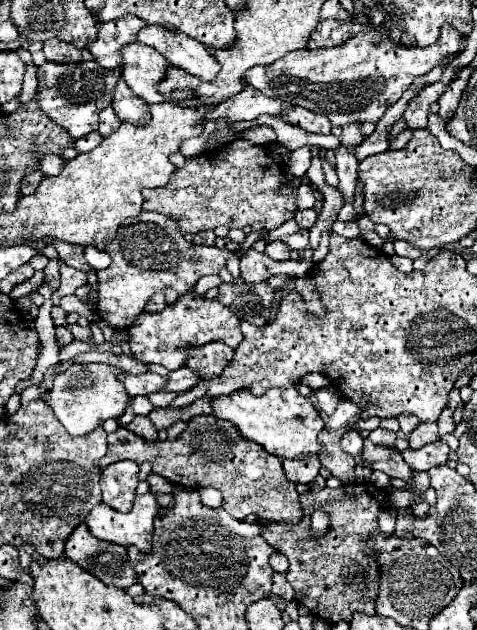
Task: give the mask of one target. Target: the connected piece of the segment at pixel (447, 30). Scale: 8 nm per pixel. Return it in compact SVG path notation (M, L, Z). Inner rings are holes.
M442 25L440 37L434 45L402 45L388 37L382 27L372 27L348 39L344 45L330 49L300 49L284 55L268 67L252 67L246 73L246 83L260 89L268 97L280 97L292 105L322 113L334 127L348 123L378 123L388 107L392 107L414 79L428 73L432 67L444 63L460 45L460 33L450 25ZM378 39L378 43L376 43Z

